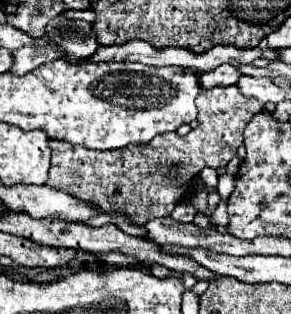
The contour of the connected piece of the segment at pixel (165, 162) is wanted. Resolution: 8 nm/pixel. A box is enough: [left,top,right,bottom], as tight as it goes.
[49,85,263,223]

